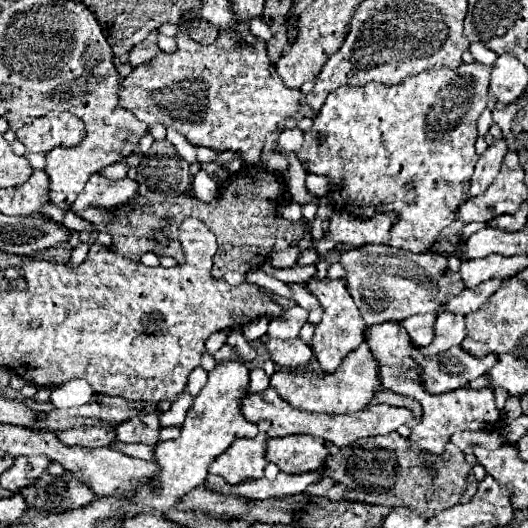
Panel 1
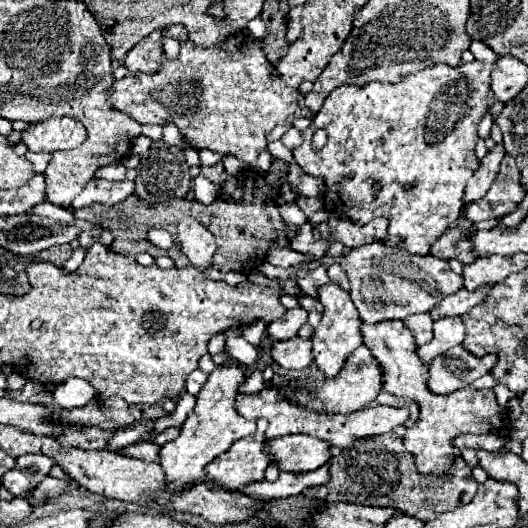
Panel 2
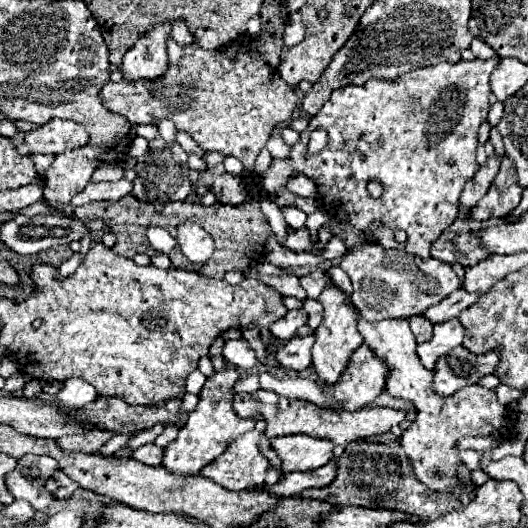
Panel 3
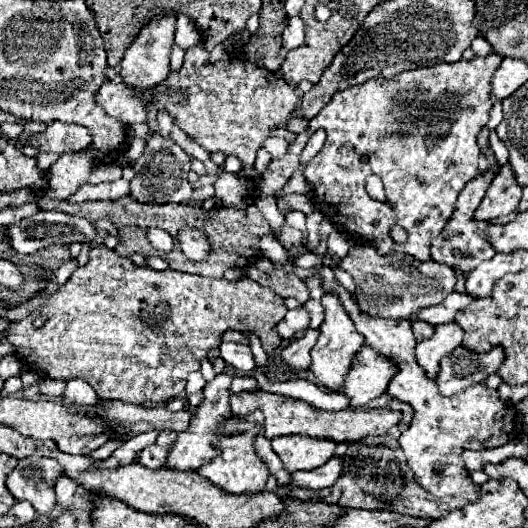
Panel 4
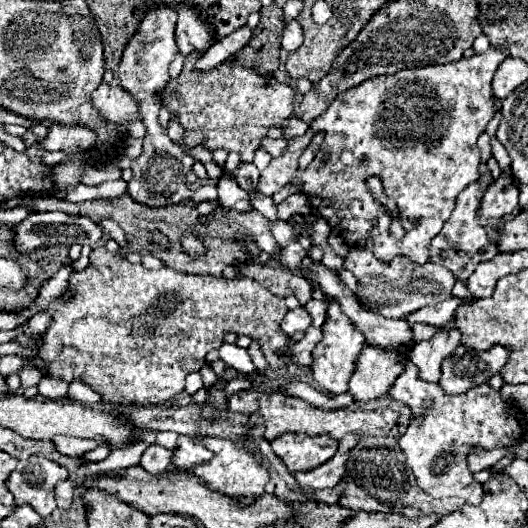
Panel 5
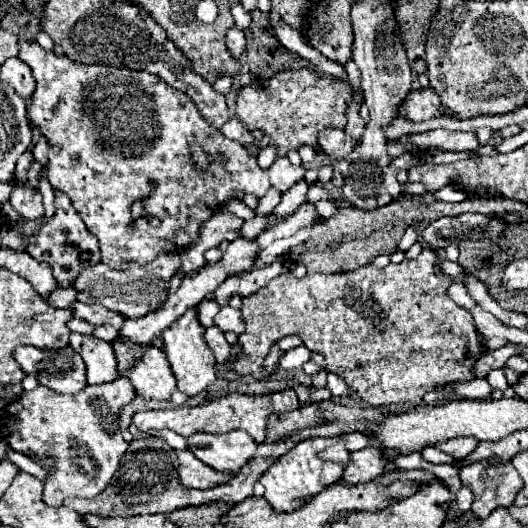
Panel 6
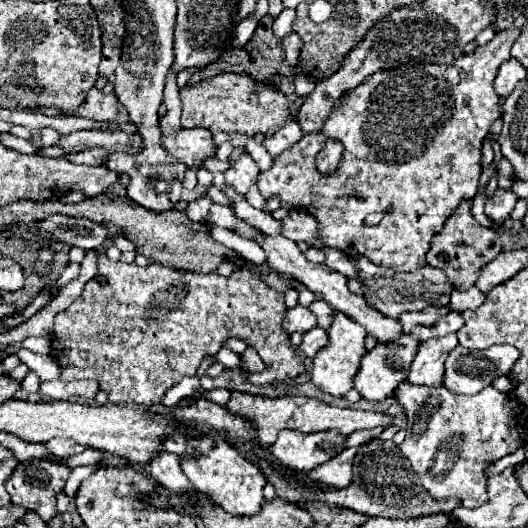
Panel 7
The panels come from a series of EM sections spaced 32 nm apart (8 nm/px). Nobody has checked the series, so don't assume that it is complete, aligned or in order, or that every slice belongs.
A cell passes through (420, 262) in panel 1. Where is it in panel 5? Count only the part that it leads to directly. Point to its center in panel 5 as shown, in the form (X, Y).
(395, 289)

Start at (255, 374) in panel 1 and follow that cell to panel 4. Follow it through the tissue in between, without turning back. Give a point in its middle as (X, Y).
(241, 385)

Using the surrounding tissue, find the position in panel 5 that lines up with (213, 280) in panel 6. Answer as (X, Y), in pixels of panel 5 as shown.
(314, 280)

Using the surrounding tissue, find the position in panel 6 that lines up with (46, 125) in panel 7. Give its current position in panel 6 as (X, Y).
(481, 125)

